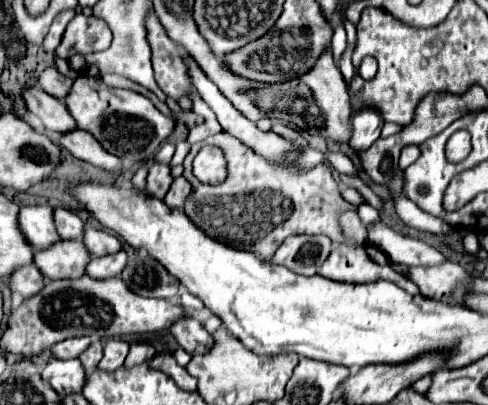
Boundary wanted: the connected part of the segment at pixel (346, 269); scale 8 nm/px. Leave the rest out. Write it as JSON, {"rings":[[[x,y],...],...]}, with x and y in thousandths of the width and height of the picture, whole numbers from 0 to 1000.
{"rings":[[[691,602],[674,637],[654,662],[654,677],[695,696],[768,696],[801,691],[838,726],[855,726],[859,711],[830,681],[805,667],[793,632],[760,602],[711,607]]]}

